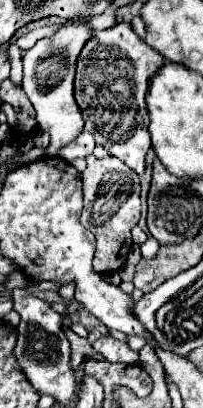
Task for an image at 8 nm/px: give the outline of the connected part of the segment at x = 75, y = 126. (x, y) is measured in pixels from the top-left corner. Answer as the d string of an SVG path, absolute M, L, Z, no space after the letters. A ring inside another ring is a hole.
M63 26L53 36L41 38L31 50L23 52L23 90L27 92L31 104L37 112L39 128L51 132L51 142L45 148L47 156L57 156L57 152L73 142L83 132L83 116L73 98L73 78L75 78L75 60L91 36L89 26Z

